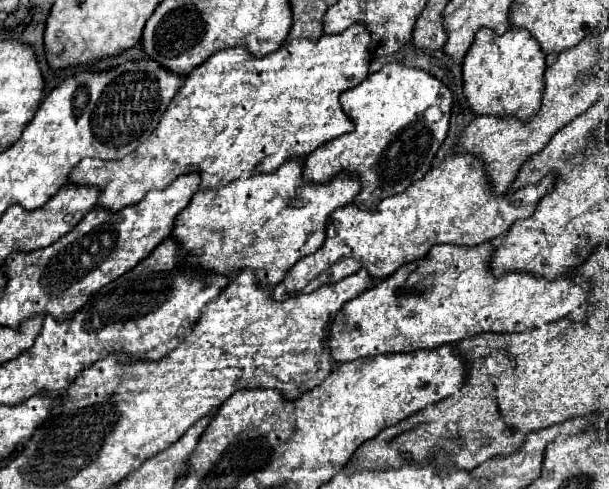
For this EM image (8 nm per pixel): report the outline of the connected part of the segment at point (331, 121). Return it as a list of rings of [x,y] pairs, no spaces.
[[[353,24],[341,34],[323,34],[317,42],[307,38],[295,38],[285,42],[279,50],[267,56],[253,56],[247,46],[225,48],[209,56],[199,64],[183,82],[173,102],[165,110],[159,126],[151,136],[135,150],[133,158],[123,160],[89,160],[85,158],[71,170],[71,184],[91,184],[101,188],[101,200],[97,206],[113,212],[137,204],[149,190],[167,188],[179,174],[199,172],[201,190],[221,188],[235,178],[259,172],[277,170],[287,158],[307,156],[317,146],[351,132],[353,120],[343,114],[339,94],[357,86],[367,78],[371,66],[371,34],[365,24]]]

